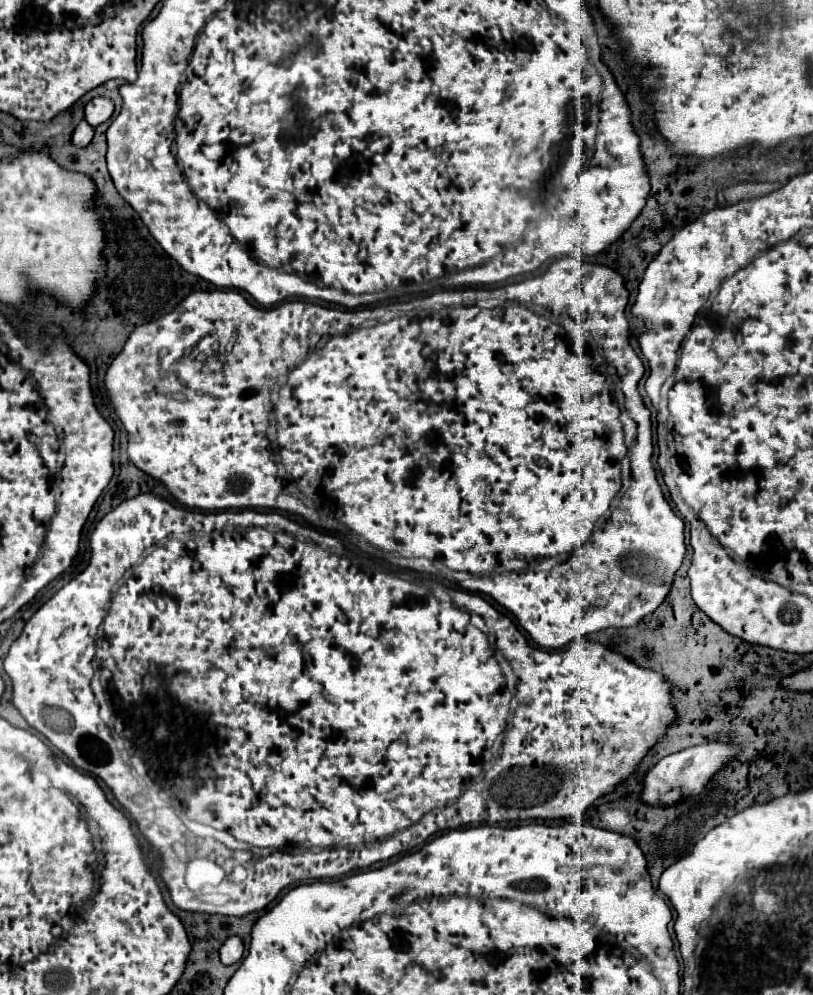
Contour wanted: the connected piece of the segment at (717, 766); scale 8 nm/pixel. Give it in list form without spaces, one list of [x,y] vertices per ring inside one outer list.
[[[704,743],[696,747],[682,749],[678,753],[672,753],[658,761],[644,777],[640,799],[648,805],[676,805],[678,801],[686,797],[696,797],[702,793],[704,785],[710,781],[710,777],[720,771],[724,765],[728,765],[734,755],[738,753],[736,747],[730,747],[726,743]]]

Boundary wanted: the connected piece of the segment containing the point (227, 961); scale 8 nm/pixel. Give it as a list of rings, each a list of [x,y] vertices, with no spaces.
[[[238,935],[228,937],[220,947],[220,959],[224,961],[224,965],[234,965],[236,961],[242,959],[242,955],[244,955],[244,941]]]

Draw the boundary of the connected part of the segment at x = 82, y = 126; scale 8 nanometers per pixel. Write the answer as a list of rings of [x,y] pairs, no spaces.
[[[82,119],[82,121],[78,123],[78,127],[74,129],[74,133],[72,133],[74,145],[76,145],[76,147],[86,147],[86,145],[90,145],[92,137],[94,137],[94,127],[92,127],[86,119]]]

